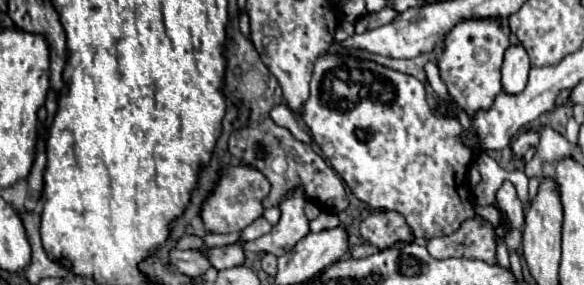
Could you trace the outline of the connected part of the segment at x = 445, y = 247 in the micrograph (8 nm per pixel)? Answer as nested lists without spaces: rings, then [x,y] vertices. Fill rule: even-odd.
[[[480,216],[466,220],[458,232],[439,237],[434,244],[433,238],[428,240],[427,250],[432,257],[440,260],[464,256],[464,258],[478,258],[488,264],[496,264],[494,230],[490,222],[482,220]]]

